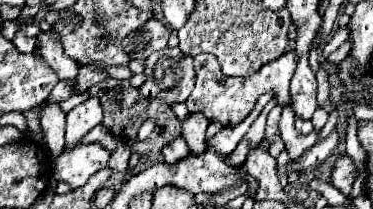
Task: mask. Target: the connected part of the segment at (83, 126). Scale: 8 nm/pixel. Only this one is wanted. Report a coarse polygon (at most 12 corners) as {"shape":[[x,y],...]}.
{"shape":[[99,97],[67,113],[65,147],[99,125],[103,109]]}

